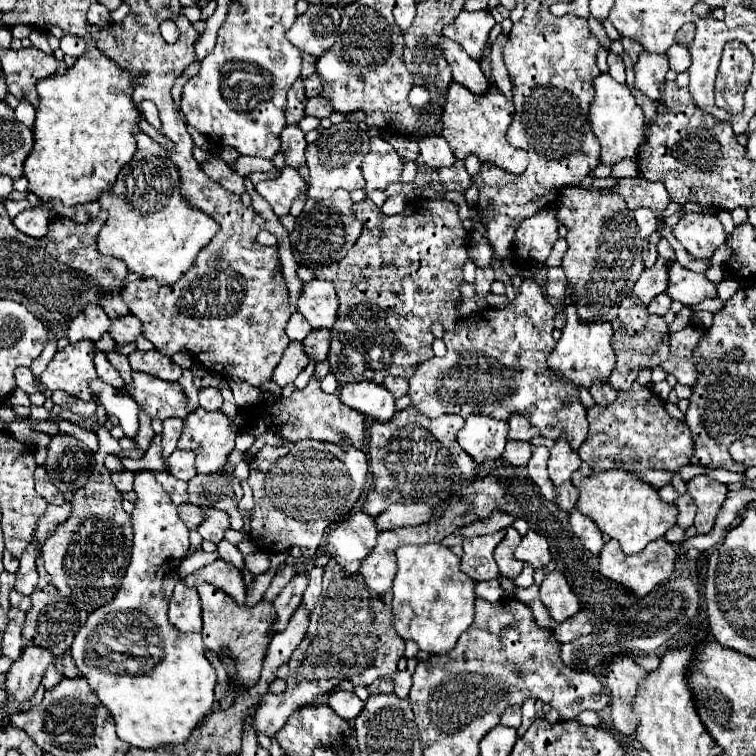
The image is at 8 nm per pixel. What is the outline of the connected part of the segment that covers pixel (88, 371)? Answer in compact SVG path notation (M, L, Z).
M82 340L74 346L66 346L62 352L56 352L54 360L40 374L40 380L48 390L64 390L80 400L96 398L88 388L88 380L96 378L92 340Z

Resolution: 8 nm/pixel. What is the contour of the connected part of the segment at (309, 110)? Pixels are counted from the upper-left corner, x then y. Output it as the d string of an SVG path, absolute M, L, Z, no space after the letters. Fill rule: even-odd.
M316 96L316 98L310 98L308 100L308 106L306 106L306 114L308 116L316 116L316 118L326 118L332 114L332 104L328 104L328 100L324 100L322 96Z

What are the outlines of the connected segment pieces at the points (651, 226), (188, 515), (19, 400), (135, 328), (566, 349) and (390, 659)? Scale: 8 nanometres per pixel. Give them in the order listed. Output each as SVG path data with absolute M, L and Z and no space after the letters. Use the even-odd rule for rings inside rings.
M638 208L638 210L634 210L634 216L636 216L642 238L648 238L658 228L658 218L656 218L656 214L652 210Z
M184 503L177 508L180 519L190 530L196 530L204 520L204 513L199 507Z
M19 388L14 390L14 392L12 392L12 394L6 398L6 401L7 405L9 406L31 406L29 395Z
M130 314L120 320L112 320L112 326L108 332L118 344L130 344L138 336L142 336L142 324L140 324L140 320L136 320L136 316Z
M568 304L564 308L566 312L566 326L562 328L562 336L556 342L556 348L548 356L548 366L556 370L566 380L572 380L576 386L590 388L594 380L608 380L612 368L614 368L614 352L612 352L612 322L596 322L596 324L584 324L584 320L578 320L576 308Z
M332 558L324 568L322 598L312 610L310 626L300 646L290 656L290 674L286 678L286 692L268 694L256 708L252 728L256 734L274 738L286 724L288 716L312 704L316 698L328 694L342 680L350 680L354 686L370 686L376 678L392 678L398 672L398 658L404 656L404 640L392 632L392 610L374 594L360 574L348 574ZM348 596L356 596L368 602L348 604Z

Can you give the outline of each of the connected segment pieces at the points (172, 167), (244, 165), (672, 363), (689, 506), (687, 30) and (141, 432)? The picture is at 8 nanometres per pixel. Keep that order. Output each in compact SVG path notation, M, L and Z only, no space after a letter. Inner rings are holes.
M144 132L136 134L136 142L138 150L134 158L120 170L116 184L98 200L100 206L108 210L108 222L98 234L98 250L102 254L122 258L130 272L136 272L144 278L152 276L160 284L174 284L176 280L180 280L180 276L184 276L184 272L188 272L188 268L192 268L198 252L212 240L220 226L216 224L216 220L192 208L192 204L182 198L180 172L176 164L172 164L172 160L166 156L166 150Z
M240 156L234 164L234 170L240 176L248 176L252 172L272 172L272 174L280 174L280 170L274 166L272 160L264 160L264 158L252 158L252 156Z
M686 326L684 330L670 334L670 356L662 364L662 368L666 374L672 374L680 384L696 384L696 366L692 364L690 356L702 336L704 330L698 326Z
M682 494L678 500L676 500L676 506L680 510L680 516L678 516L678 526L682 528L688 528L692 526L694 522L694 516L696 516L696 502L686 494Z
M690 22L690 24L682 26L682 28L676 32L676 42L682 44L682 46L690 46L692 40L694 40L694 24Z
M140 408L140 428L138 428L138 432L136 432L136 446L142 448L142 450L146 450L146 448L150 446L152 438L154 438L154 430L150 428L150 418L148 418L148 414Z

